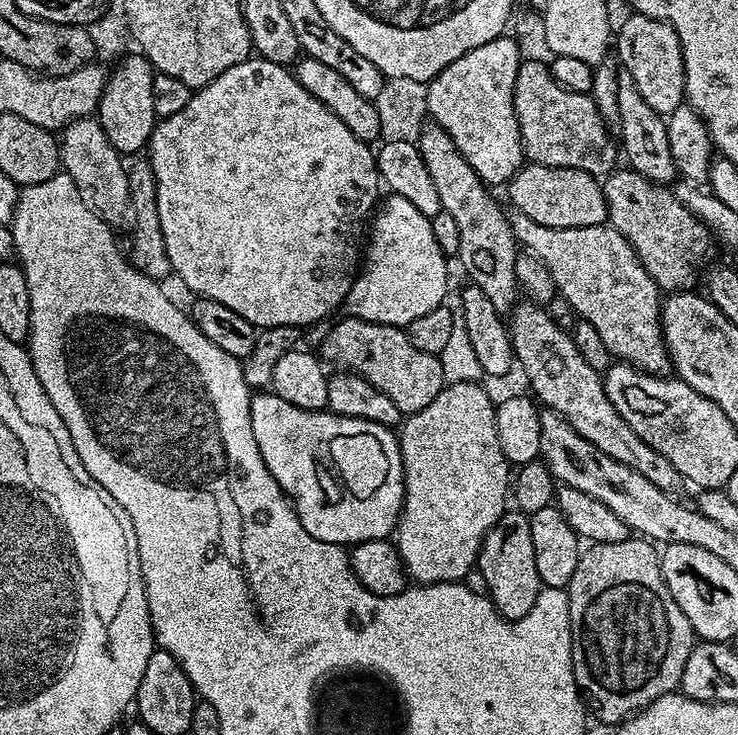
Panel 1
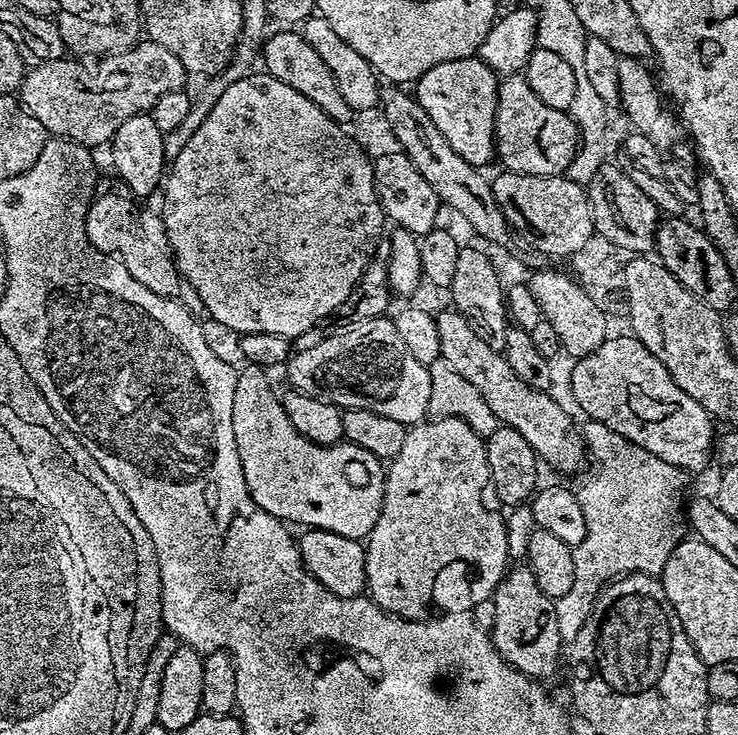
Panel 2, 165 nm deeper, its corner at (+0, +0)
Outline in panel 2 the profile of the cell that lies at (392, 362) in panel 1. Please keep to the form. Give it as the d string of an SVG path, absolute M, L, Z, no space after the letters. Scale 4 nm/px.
M387 315L378 318L366 318L366 322L354 322L347 326L337 327L337 332L329 331L318 342L318 346L301 352L293 351L286 364L288 380L293 389L309 394L319 393L319 388L325 388L327 395L341 409L351 410L361 408L374 414L382 414L385 418L394 418L394 422L405 426L415 426L429 415L430 406L430 374L429 365L418 362L410 349L398 335L395 319Z

